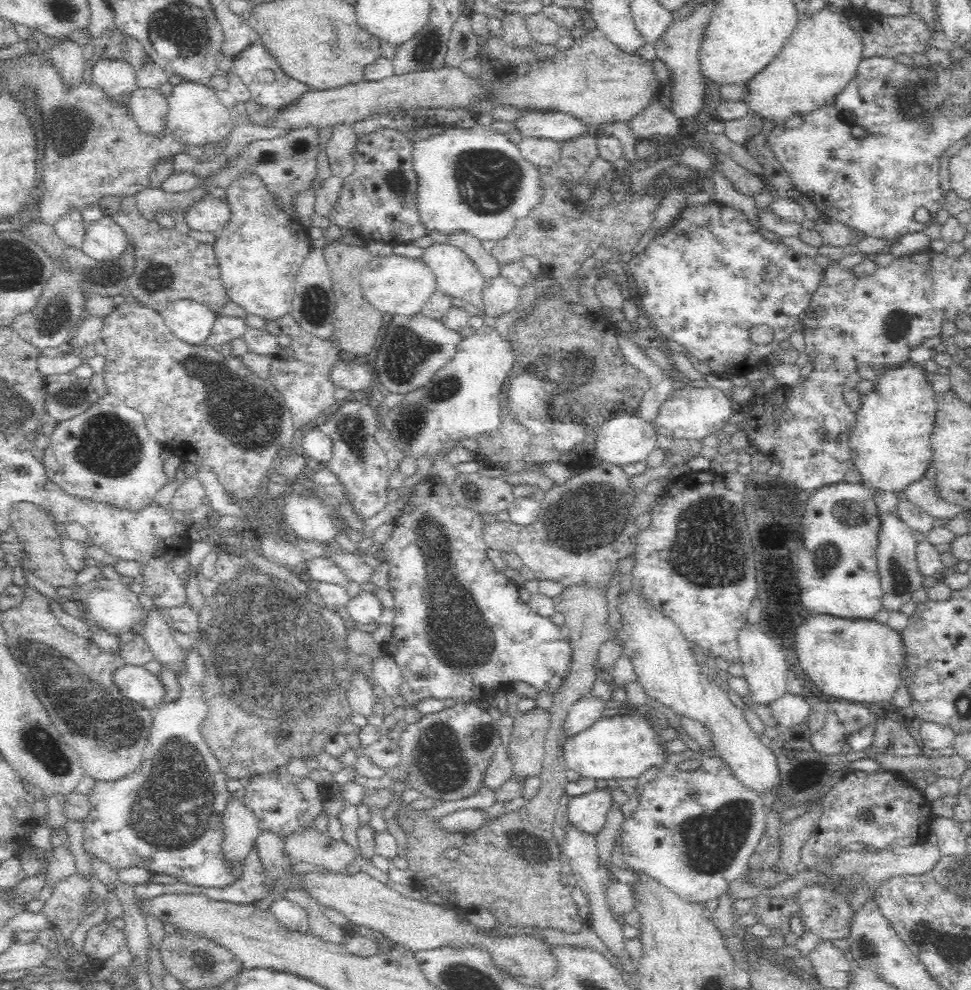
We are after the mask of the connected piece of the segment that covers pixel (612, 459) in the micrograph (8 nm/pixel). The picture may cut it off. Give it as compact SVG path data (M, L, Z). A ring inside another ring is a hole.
M636 414L632 416L614 416L612 420L606 421L597 427L594 438L593 450L590 450L596 458L604 463L610 463L619 467L628 466L646 461L648 455L657 448L657 432L652 424L640 420Z

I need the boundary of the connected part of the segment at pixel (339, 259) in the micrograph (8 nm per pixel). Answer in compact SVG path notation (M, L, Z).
M338 241L332 242L324 250L324 258L329 270L329 277L334 288L335 309L333 314L332 343L342 353L348 352L355 358L366 358L376 354L378 340L383 335L382 322L384 318L376 312L364 299L361 292L359 276L362 269L368 264L371 257L370 251L364 246L345 246Z

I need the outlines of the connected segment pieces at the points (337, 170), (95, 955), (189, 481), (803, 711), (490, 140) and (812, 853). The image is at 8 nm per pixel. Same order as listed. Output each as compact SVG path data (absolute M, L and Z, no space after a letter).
M335 124L330 140L326 142L326 158L330 162L332 177L343 181L353 172L352 150L357 136L353 125Z
M102 923L93 925L86 932L83 951L92 961L107 960L118 952L119 947L127 940L124 931L120 931L113 924Z
M182 464L181 471L187 474L187 479L175 491L170 507L172 510L192 512L206 496L200 481L196 479L197 468L198 466L194 464Z
M787 693L769 707L772 718L781 729L792 729L806 722L811 710L804 698L792 693Z
M480 125L470 130L446 130L426 141L413 144L412 165L418 180L416 211L418 223L426 232L444 236L471 236L484 242L498 242L510 235L515 225L526 218L538 200L538 168L529 164L520 153L519 146L511 143L507 135Z
M851 771L822 796L820 803L824 805L824 812L801 849L801 863L811 868L819 868L816 860L851 842L862 842L868 849L890 850L923 843L930 833L931 804L924 792L914 789L903 773Z

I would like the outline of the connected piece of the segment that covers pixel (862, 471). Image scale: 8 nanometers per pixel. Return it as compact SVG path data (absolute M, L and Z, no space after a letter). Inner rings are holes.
M902 364L900 368L882 373L875 389L861 395L860 409L855 414L856 424L851 434L851 457L853 468L860 474L860 484L877 492L902 494L904 490L920 480L927 480L926 474L934 460L931 436L935 425L936 403L933 399L929 376L922 367Z

